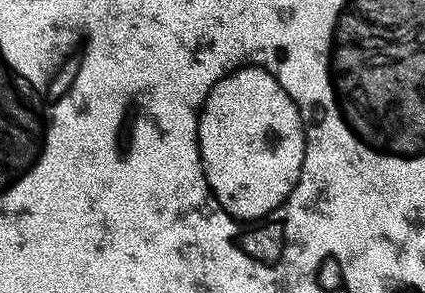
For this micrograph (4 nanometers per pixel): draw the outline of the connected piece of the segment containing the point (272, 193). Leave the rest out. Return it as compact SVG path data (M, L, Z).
M247 65L244 69L235 69L208 91L198 114L198 150L208 187L220 207L224 207L226 215L236 221L253 223L280 207L288 199L292 187L296 187L304 163L306 126L296 103L288 91L276 83L274 76L254 65Z

